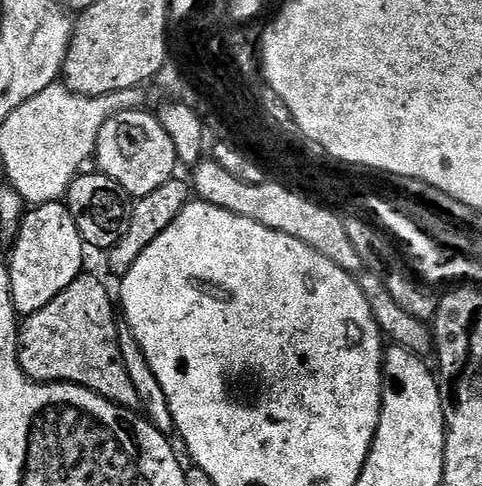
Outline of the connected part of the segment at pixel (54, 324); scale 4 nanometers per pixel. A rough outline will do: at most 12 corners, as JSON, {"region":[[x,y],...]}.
{"region":[[91,271],[16,342],[32,381],[140,400],[120,361],[113,294]]}

